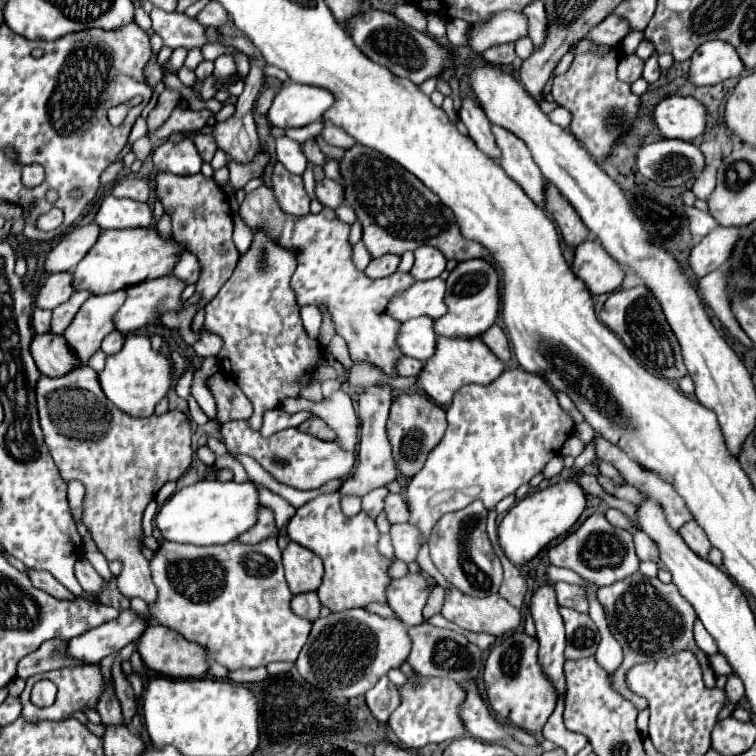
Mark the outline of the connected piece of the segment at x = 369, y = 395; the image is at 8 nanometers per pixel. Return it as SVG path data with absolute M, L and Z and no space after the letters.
M370 387L364 389L358 397L358 411L362 419L362 433L360 433L360 449L358 449L358 465L356 471L344 479L340 487L340 495L356 495L362 497L370 493L376 487L384 487L386 483L394 481L398 477L398 469L394 467L392 461L392 449L386 439L386 421L388 421L388 411L392 405L392 389L390 387Z

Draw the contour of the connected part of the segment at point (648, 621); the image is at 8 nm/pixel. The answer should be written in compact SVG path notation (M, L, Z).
M634 573L622 581L616 581L614 585L598 589L598 601L602 603L604 611L608 613L608 625L614 639L624 649L624 661L622 667L616 671L616 675L610 679L614 689L622 689L628 701L634 701L636 709L642 711L648 707L648 701L644 697L638 697L632 693L626 685L626 669L632 669L638 663L656 661L664 655L676 653L676 651L692 651L698 657L700 667L704 669L704 683L706 687L714 687L716 675L710 667L708 655L698 649L692 637L692 627L696 621L694 607L680 595L678 587L674 583L662 583L658 577L646 577L642 573Z

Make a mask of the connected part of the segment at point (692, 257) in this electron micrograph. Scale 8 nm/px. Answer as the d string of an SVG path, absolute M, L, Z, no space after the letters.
M714 229L710 231L694 249L690 249L688 265L694 271L696 277L704 277L716 269L720 269L726 263L726 257L730 257L730 249L734 247L734 241L738 239L740 229Z

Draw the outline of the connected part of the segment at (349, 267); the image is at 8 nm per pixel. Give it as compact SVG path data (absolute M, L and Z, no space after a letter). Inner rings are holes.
M260 185L256 191L246 195L240 205L240 215L252 229L264 227L266 233L276 237L280 245L298 249L298 267L292 275L292 289L296 291L298 305L326 305L334 319L336 333L348 343L352 361L370 361L386 375L394 375L394 361L402 355L396 345L400 321L386 315L386 305L398 289L410 287L414 277L400 273L372 281L364 273L358 273L358 269L354 269L352 247L348 243L350 225L338 221L336 213L326 207L318 215L290 217L278 209L274 193L266 185Z

